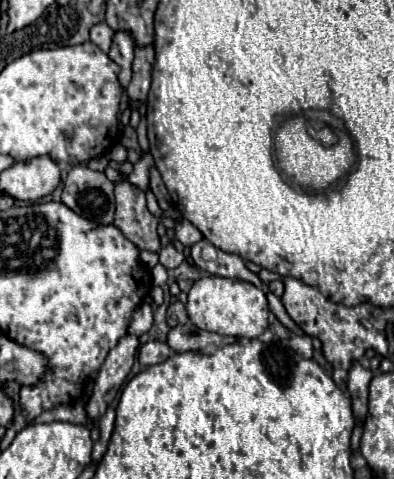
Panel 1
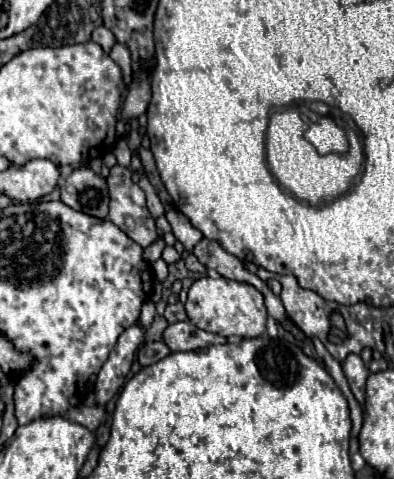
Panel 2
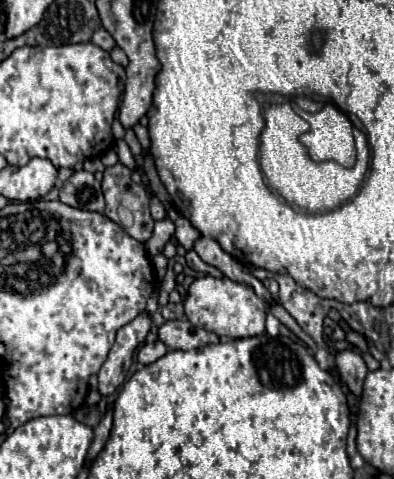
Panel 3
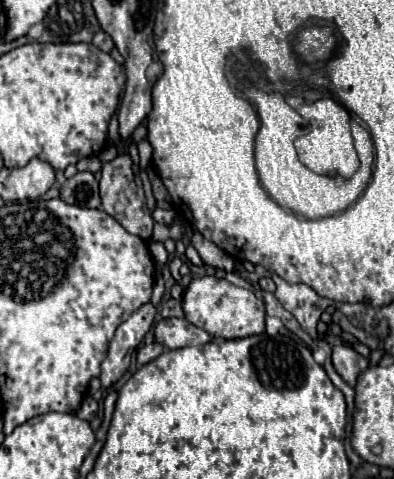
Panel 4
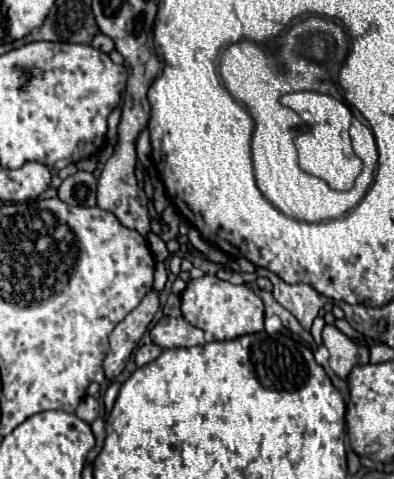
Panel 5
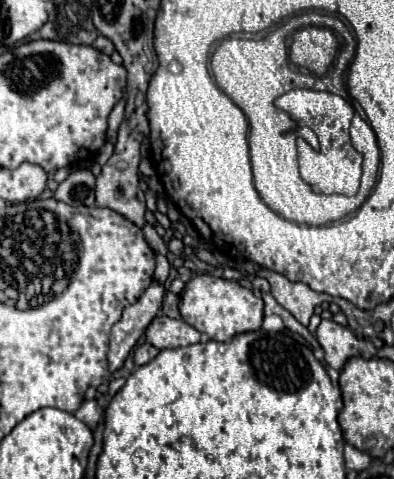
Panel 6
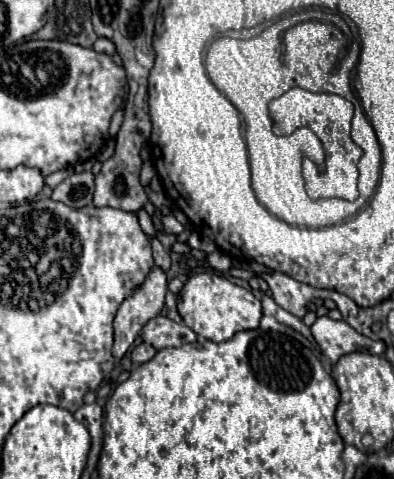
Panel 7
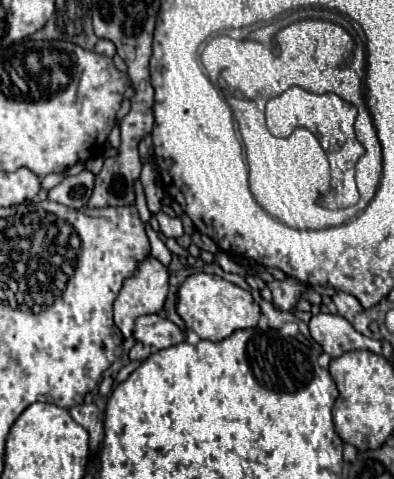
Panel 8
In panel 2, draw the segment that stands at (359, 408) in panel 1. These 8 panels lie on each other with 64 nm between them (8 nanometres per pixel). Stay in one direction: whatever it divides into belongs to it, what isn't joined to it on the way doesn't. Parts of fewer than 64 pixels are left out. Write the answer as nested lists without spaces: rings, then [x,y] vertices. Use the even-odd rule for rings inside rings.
[[[348,356],[348,360],[344,360],[342,368],[344,368],[344,374],[348,378],[348,384],[350,384],[350,390],[352,390],[354,398],[364,408],[364,402],[366,402],[364,400],[366,398],[366,380],[370,376],[370,370],[364,366],[360,356]]]

